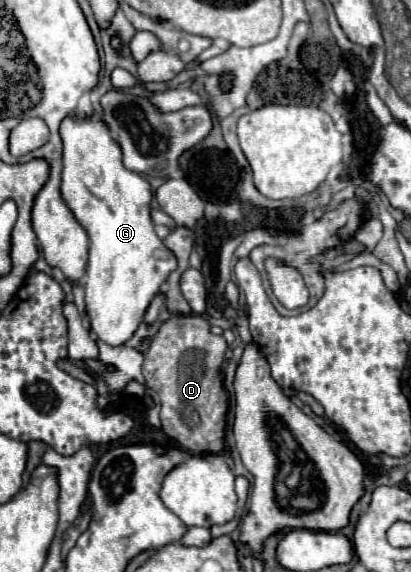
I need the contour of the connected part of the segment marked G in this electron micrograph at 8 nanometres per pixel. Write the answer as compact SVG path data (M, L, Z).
M99 114L85 122L69 116L61 124L61 138L61 195L89 236L85 304L91 330L97 340L121 346L133 338L153 296L177 268L177 258L155 234L149 182L123 166L121 148L109 136Z

